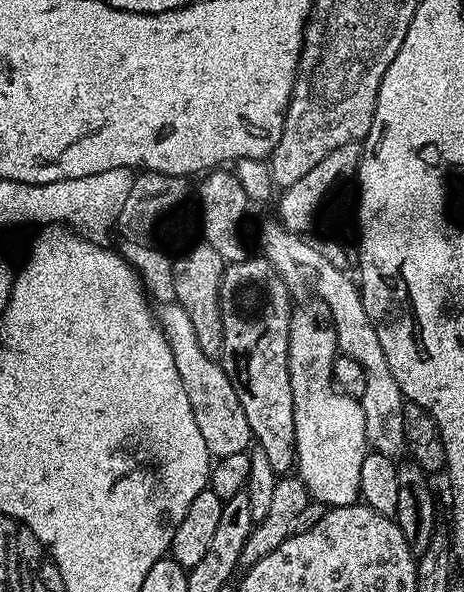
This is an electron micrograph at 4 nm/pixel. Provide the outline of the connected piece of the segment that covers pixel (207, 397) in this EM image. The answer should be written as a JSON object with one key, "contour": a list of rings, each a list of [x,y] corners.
{"contour":[[[177,302],[169,303],[162,309],[157,309],[156,315],[162,331],[166,333],[172,358],[176,358],[180,382],[184,382],[184,390],[188,390],[188,402],[192,402],[192,414],[196,414],[196,426],[200,426],[204,446],[208,446],[210,455],[214,458],[247,451],[252,444],[248,418],[244,415],[244,406],[240,406],[240,398],[236,398],[236,390],[228,374],[215,357],[200,350],[200,342],[196,342],[196,330],[188,319],[184,306]]]}

